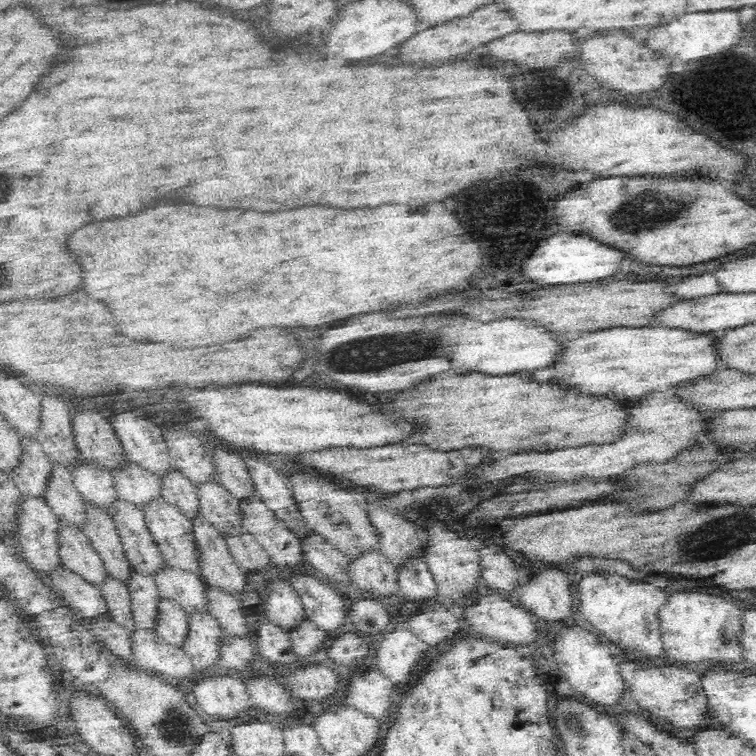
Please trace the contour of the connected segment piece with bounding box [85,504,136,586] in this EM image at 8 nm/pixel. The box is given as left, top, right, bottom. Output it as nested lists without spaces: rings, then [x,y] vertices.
[[[86,505],[88,522],[85,532],[91,545],[100,553],[109,576],[128,586],[136,572],[125,553],[115,520],[102,509]]]

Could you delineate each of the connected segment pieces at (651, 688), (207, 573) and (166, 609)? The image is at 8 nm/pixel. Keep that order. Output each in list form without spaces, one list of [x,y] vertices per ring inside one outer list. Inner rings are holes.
[[[620,661],[619,666],[627,684],[626,699],[637,704],[637,708],[643,708],[654,718],[662,720],[670,730],[684,732],[684,734],[696,734],[702,726],[713,717],[709,710],[708,697],[705,693],[701,674],[692,674],[682,667],[660,668],[636,668],[632,664],[638,661]]]
[[[204,516],[193,522],[193,529],[202,553],[201,579],[209,588],[238,597],[238,600],[243,598],[248,586],[247,574],[232,558],[226,538]]]
[[[164,597],[161,598],[159,609],[157,635],[165,644],[183,650],[190,630],[189,616]]]

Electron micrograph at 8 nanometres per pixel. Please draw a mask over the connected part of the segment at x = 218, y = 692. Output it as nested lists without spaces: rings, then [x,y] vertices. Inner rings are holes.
[[[238,677],[199,678],[194,685],[197,708],[214,720],[242,720],[253,702],[245,683]]]

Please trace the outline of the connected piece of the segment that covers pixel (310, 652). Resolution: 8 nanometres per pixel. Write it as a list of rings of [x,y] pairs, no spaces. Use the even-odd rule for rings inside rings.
[[[311,621],[304,623],[302,627],[298,627],[295,631],[292,631],[289,637],[291,647],[302,664],[306,664],[306,660],[316,657],[316,654],[320,650],[327,650],[326,646],[330,646],[330,642],[332,642]]]

